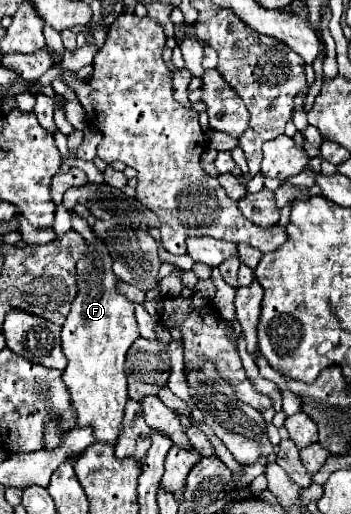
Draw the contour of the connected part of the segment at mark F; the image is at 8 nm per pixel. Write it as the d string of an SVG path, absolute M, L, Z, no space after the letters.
M104 244L90 248L78 262L78 298L62 326L62 350L68 366L62 380L70 392L76 412L76 426L90 426L96 442L116 444L122 424L124 406L128 400L124 356L132 342L140 336L134 320L134 304L116 290L112 258Z

